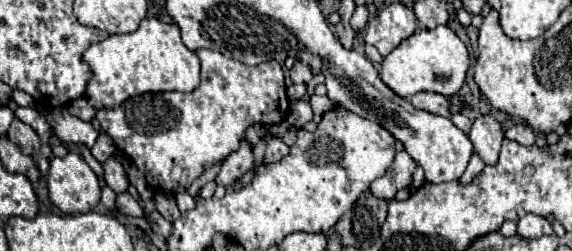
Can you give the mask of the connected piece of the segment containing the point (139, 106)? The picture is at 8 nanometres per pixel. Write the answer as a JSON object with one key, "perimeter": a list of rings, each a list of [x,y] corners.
{"perimeter":[[[197,50],[195,54],[201,60],[201,84],[193,92],[141,94],[115,110],[103,108],[95,116],[115,146],[145,174],[155,192],[187,190],[205,168],[223,162],[239,148],[251,124],[273,126],[289,114],[283,70],[277,60],[247,66],[213,50]]]}

